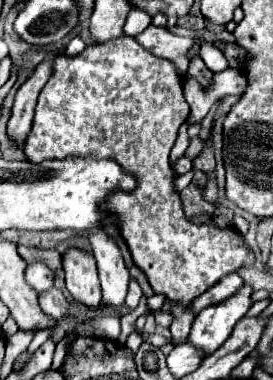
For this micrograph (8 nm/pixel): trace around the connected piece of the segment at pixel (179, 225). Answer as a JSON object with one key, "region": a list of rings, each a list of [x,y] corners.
{"region":[[[121,36],[117,40],[109,40],[105,44],[99,44],[99,46],[87,46],[77,58],[67,58],[67,56],[61,56],[59,60],[55,60],[55,72],[51,76],[51,80],[43,86],[41,94],[39,94],[39,102],[37,102],[37,108],[35,108],[35,120],[33,120],[33,128],[31,128],[31,136],[27,136],[27,142],[23,146],[23,152],[27,156],[27,160],[31,162],[39,162],[39,160],[49,160],[49,158],[67,158],[67,156],[115,156],[119,162],[125,164],[125,168],[131,168],[131,172],[139,172],[139,188],[135,188],[135,192],[131,192],[131,196],[115,196],[115,214],[119,214],[119,228],[121,228],[121,234],[123,238],[127,240],[127,246],[131,250],[131,256],[135,260],[135,264],[147,274],[153,290],[157,294],[165,294],[169,300],[173,300],[175,306],[173,308],[173,324],[171,324],[171,338],[175,342],[181,342],[185,340],[185,336],[189,334],[191,330],[191,324],[195,320],[195,314],[187,308],[189,302],[193,298],[197,298],[199,294],[203,294],[205,290],[209,290],[211,286],[215,286],[223,276],[227,276],[229,272],[237,272],[239,268],[243,266],[251,266],[255,264],[255,256],[253,256],[253,250],[245,244],[245,238],[239,230],[235,230],[233,226],[229,228],[221,228],[217,224],[193,224],[185,218],[183,210],[181,210],[181,202],[179,202],[179,196],[173,192],[173,172],[171,172],[171,166],[169,166],[169,152],[177,140],[177,130],[179,126],[187,120],[189,116],[189,104],[183,96],[183,82],[185,82],[185,76],[179,74],[177,66],[171,62],[171,60],[165,60],[165,58],[157,58],[153,56],[151,52],[147,52],[143,46],[139,46],[131,36]]]}

